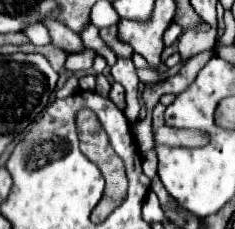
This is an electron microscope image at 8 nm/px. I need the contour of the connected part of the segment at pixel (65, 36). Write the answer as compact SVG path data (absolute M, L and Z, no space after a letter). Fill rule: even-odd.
M46 16L46 20L42 20L42 24L48 28L54 46L66 50L68 54L78 52L78 50L84 48L82 42L80 42L80 36L76 32L72 32L70 28L66 28L64 24L58 24L56 16Z

